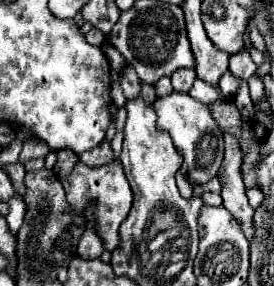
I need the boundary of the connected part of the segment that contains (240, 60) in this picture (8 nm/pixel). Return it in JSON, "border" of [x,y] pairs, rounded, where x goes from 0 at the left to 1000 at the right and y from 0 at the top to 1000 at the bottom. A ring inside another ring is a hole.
{"border":[[[880,178],[880,185],[858,185],[836,199],[836,248],[865,276],[909,276],[938,255],[938,227],[923,220],[923,206],[909,199],[901,178]]]}

